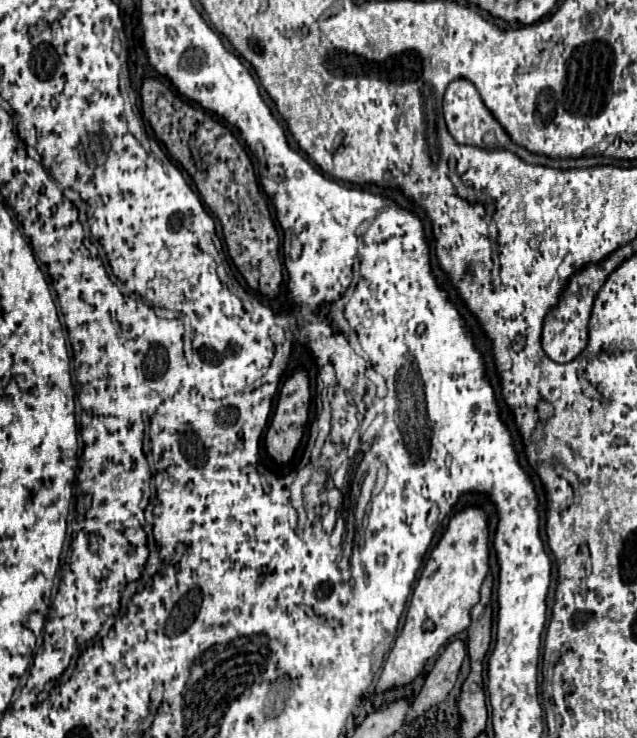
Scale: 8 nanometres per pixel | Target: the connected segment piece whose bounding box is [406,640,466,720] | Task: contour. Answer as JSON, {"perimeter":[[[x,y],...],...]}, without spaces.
{"perimeter":[[[452,640],[446,646],[446,650],[438,656],[434,668],[426,676],[420,694],[414,698],[406,720],[414,720],[416,716],[424,714],[430,706],[442,702],[448,696],[448,692],[454,688],[464,656],[466,656],[466,644],[462,640]]]}

